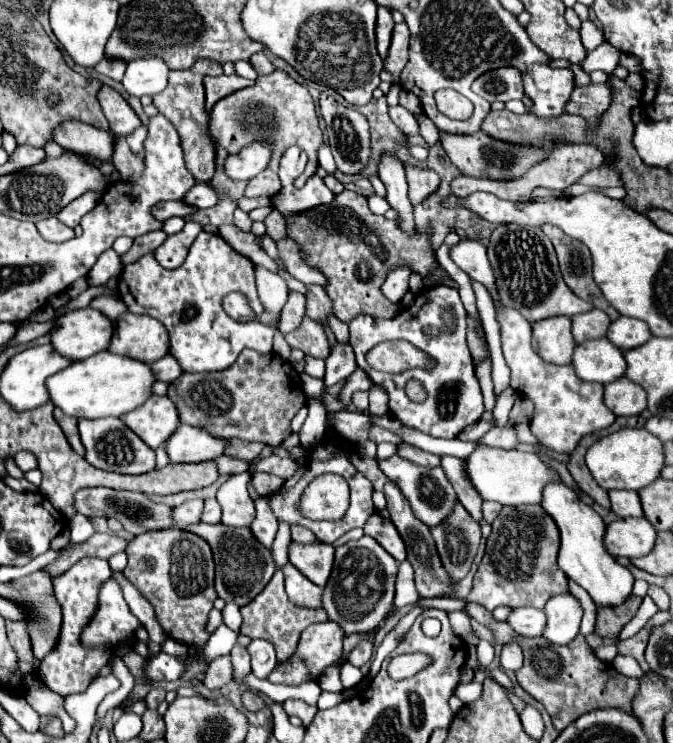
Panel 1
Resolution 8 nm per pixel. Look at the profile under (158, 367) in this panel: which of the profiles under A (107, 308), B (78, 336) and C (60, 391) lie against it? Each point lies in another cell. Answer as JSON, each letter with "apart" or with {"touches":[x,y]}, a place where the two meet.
{"A":"apart","B":"apart","C":{"touches":[152,372]}}

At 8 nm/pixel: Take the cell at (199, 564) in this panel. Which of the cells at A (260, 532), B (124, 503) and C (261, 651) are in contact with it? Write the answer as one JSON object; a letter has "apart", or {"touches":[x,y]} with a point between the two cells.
{"A":"apart","B":{"touches":[152,529]},"C":"apart"}

